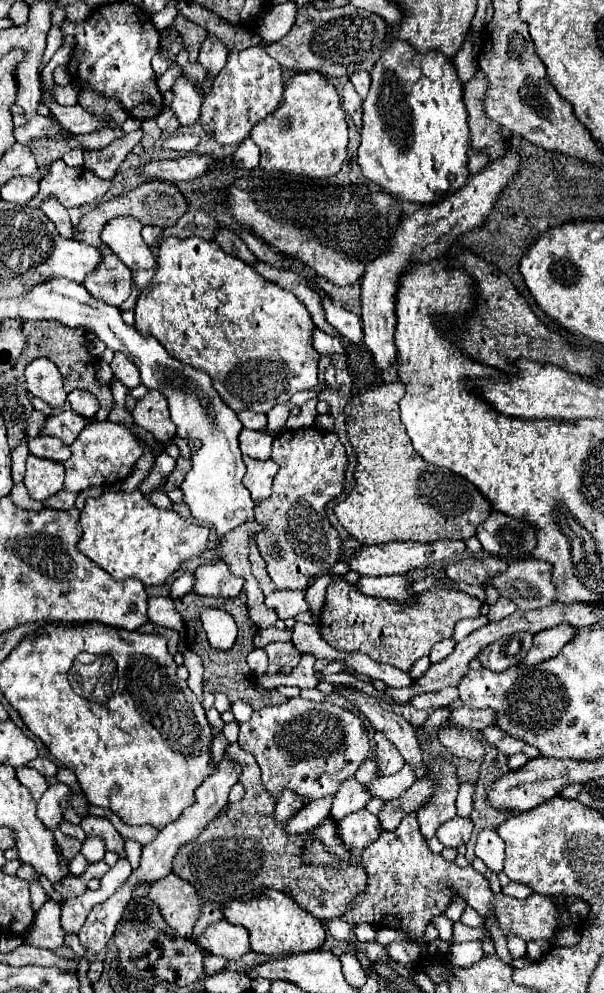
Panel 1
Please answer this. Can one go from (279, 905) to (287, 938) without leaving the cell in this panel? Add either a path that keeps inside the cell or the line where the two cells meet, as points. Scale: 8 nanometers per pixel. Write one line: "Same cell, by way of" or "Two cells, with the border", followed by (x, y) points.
Same cell, by way of (286, 929), (289, 938)

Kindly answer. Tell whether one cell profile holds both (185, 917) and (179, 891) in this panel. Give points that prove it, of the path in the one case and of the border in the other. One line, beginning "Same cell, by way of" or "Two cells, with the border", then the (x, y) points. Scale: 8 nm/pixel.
Same cell, by way of (188, 904)

